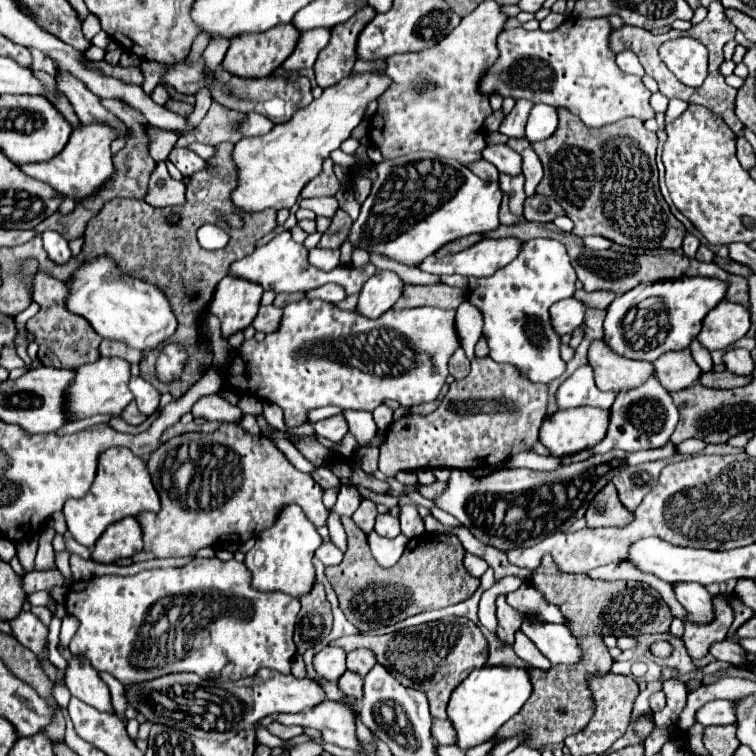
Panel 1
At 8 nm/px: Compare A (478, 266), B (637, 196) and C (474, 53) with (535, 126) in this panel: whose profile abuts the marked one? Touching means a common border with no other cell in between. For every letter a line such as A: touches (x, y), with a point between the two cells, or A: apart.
A: apart
B: touches (553, 131)
C: apart

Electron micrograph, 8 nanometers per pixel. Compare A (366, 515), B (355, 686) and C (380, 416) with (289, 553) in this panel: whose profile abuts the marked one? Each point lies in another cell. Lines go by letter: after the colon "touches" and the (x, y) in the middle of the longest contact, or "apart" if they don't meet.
A: apart
B: apart
C: apart

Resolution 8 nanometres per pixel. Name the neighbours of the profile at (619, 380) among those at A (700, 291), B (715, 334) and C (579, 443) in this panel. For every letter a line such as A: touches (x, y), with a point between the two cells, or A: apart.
A: touches (624, 356)
B: apart
C: apart

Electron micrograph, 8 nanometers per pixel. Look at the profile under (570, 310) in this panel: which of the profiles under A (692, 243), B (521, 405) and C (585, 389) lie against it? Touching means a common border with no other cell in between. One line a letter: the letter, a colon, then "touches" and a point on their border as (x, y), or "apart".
A: apart
B: apart
C: apart

